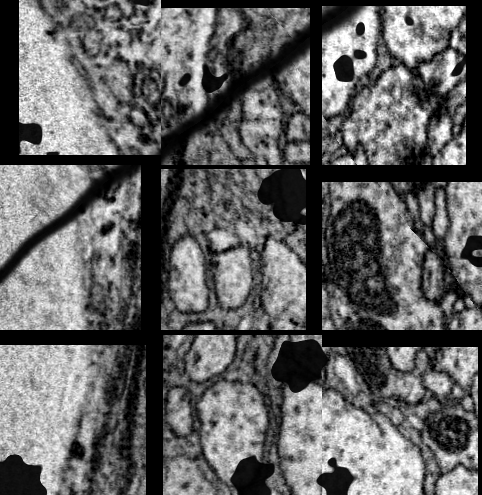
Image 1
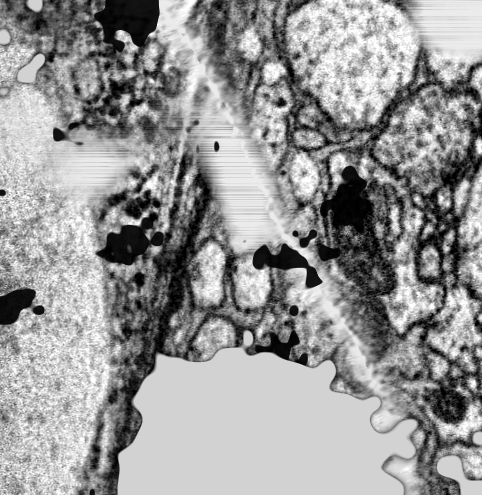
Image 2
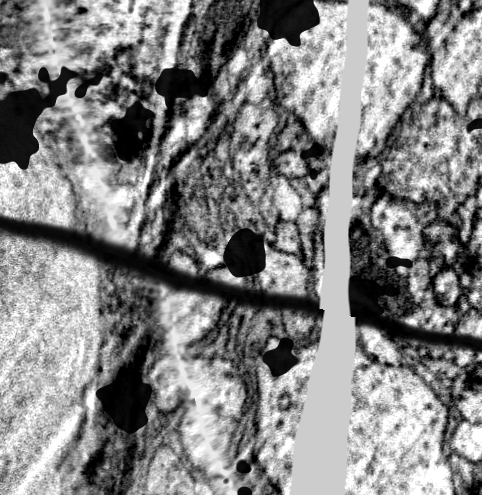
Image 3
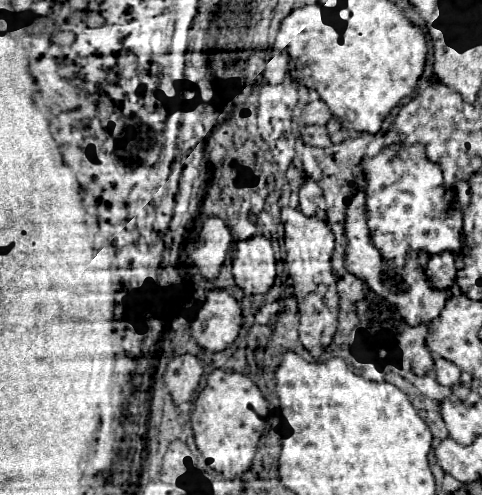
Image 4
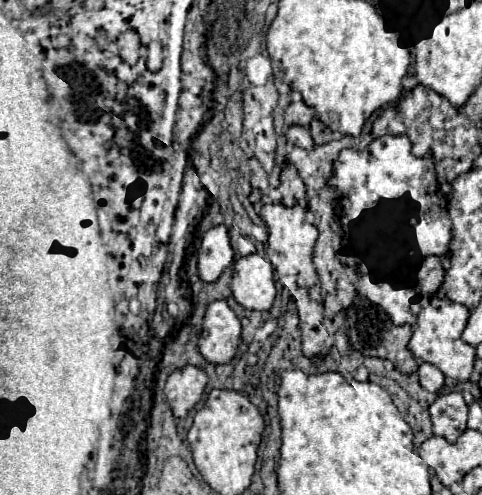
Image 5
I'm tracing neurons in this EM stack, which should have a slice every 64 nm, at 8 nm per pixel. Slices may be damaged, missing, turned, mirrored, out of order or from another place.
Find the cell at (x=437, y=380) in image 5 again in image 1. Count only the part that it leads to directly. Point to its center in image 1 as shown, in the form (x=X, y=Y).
(x=439, y=383)

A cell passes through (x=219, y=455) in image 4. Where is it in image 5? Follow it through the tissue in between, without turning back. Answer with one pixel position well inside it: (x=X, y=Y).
(x=225, y=438)

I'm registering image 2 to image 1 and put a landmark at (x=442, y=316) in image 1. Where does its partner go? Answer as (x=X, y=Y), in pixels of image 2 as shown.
(x=436, y=289)

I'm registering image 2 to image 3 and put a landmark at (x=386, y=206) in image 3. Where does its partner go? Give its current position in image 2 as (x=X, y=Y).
(x=377, y=179)

